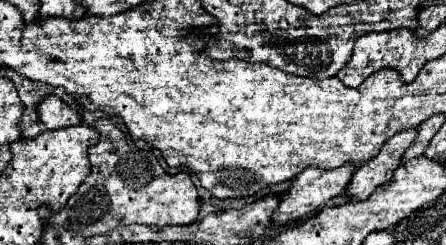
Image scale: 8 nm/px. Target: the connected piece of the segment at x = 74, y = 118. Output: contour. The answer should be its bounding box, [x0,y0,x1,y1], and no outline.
[39,97,83,129]

